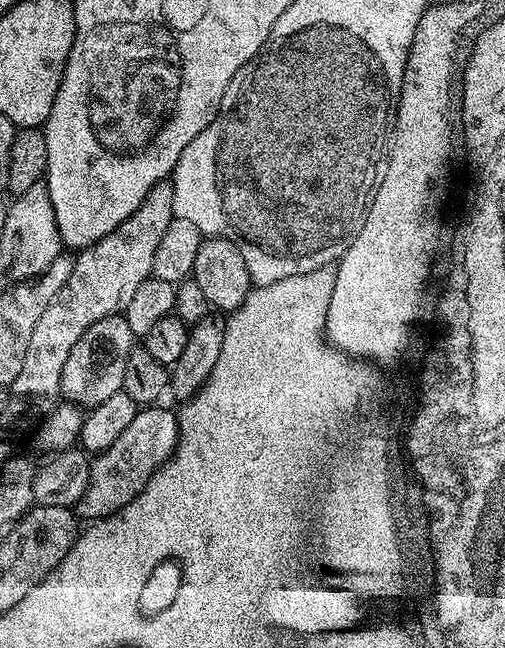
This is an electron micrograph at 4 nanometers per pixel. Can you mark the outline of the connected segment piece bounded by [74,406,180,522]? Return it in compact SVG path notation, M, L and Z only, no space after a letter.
M144 406L137 411L134 422L122 430L122 434L105 452L91 461L90 478L86 494L74 509L84 522L105 520L122 510L146 486L146 482L161 466L176 454L176 443L180 437L180 422L175 411L161 406Z

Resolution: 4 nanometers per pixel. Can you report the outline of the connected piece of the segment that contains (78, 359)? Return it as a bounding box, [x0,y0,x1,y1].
[60,315,134,410]

